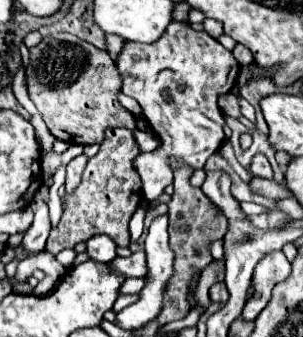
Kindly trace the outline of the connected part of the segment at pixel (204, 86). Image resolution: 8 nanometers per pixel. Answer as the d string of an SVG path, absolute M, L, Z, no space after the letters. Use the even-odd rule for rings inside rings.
M172 20L170 26L166 28L166 34L162 34L162 38L158 38L158 42L150 42L150 44L126 42L122 52L116 58L116 68L122 76L122 92L140 104L144 118L148 120L152 132L160 140L160 146L156 150L140 152L134 158L134 168L142 180L142 194L148 202L152 202L164 192L166 186L170 186L174 182L174 168L170 166L172 158L196 170L196 168L202 168L204 162L208 160L208 156L212 156L220 148L220 144L224 140L222 128L226 122L224 122L224 114L218 106L218 98L220 98L220 94L226 94L234 88L236 76L240 72L240 64L236 62L232 52L226 50L210 34L196 32L194 28L190 28L188 22ZM162 92L168 92L170 100L166 100L162 96Z

